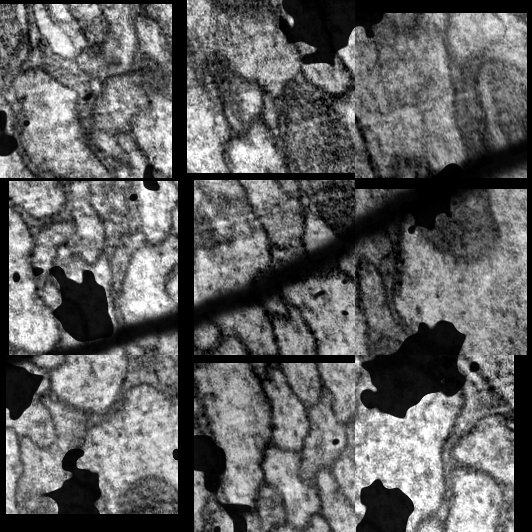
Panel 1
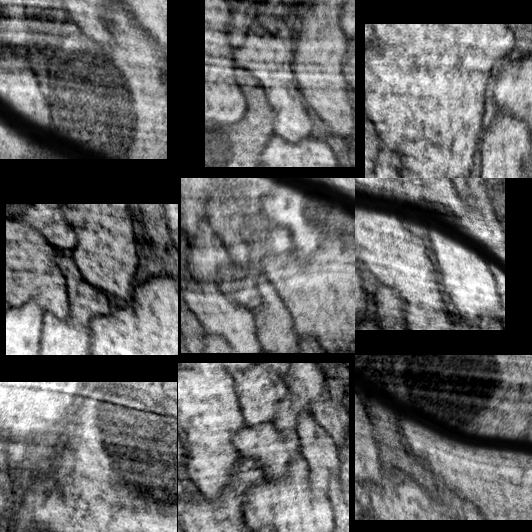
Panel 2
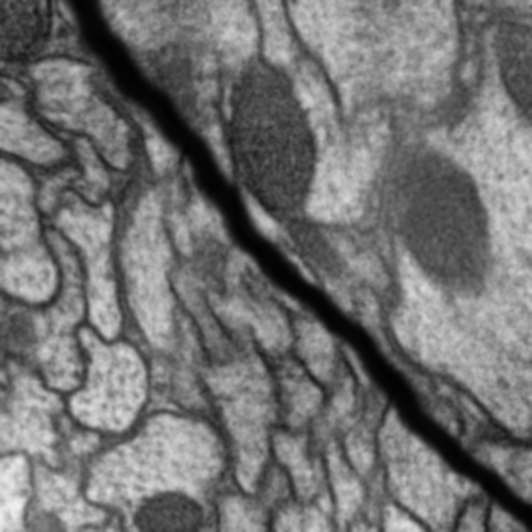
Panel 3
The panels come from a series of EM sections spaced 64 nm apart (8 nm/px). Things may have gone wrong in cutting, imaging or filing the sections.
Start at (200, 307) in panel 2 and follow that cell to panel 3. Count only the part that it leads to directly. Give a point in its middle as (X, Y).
(239, 311)

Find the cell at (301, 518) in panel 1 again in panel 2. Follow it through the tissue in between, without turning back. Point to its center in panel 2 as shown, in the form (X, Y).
(280, 448)

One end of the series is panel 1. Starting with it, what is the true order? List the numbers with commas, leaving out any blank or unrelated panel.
1, 3, 2

